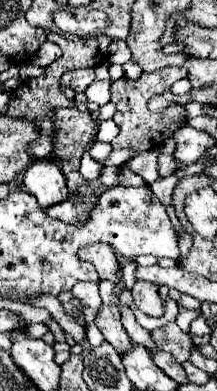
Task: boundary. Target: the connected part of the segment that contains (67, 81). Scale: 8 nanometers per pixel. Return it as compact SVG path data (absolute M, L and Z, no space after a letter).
M81 68L81 70L71 70L67 76L63 76L61 84L65 88L71 88L73 92L85 92L85 88L95 82L95 72L93 68Z

